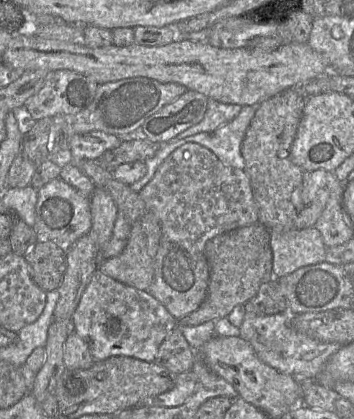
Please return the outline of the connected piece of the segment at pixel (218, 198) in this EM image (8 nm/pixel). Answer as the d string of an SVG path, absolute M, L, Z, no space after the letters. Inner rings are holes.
M186 143L161 163L153 178L138 194L161 226L148 293L160 301L178 321L198 309L207 295L210 267L204 253L206 242L222 233L259 222L250 180L244 170L224 164L209 149L197 143Z

